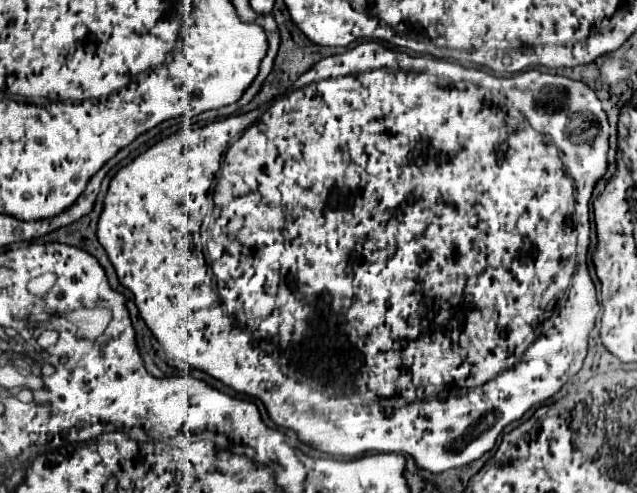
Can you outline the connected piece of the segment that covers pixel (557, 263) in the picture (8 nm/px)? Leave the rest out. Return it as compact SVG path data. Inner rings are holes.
M375 41L359 43L357 47L353 47L345 53L325 57L323 63L319 61L317 67L313 67L311 71L301 75L299 81L305 81L309 85L303 85L303 87L299 87L291 93L285 93L269 105L266 104L244 114L207 123L205 127L197 127L193 130L191 125L187 125L187 127L179 129L177 133L157 141L145 153L135 157L129 165L121 167L109 183L109 189L107 189L107 195L105 195L105 201L103 201L103 211L101 211L99 225L97 225L97 239L103 245L103 249L107 251L121 285L127 287L135 295L135 303L139 307L141 317L145 319L147 327L153 331L155 339L161 343L161 347L163 347L163 351L169 359L185 361L191 367L201 369L201 371L209 373L211 377L223 381L231 389L261 399L265 403L271 419L279 427L293 429L303 443L309 443L311 447L325 451L329 455L335 455L335 457L357 457L357 455L363 455L363 453L395 453L395 451L401 451L401 453L411 455L419 467L423 467L431 473L441 473L441 471L447 471L447 469L465 467L471 461L479 459L485 451L489 451L495 445L495 441L497 441L497 437L499 437L499 433L503 431L505 425L521 419L533 405L541 405L549 397L553 397L567 383L567 379L573 377L583 365L583 359L587 355L589 331L593 329L595 317L599 313L599 303L597 303L597 297L595 297L595 285L593 285L589 269L587 269L587 251L589 251L589 243L591 243L589 241L587 203L593 195L597 181L607 173L609 119L607 119L595 91L587 83L573 81L573 79L563 77L563 75L541 73L537 69L529 69L529 71L513 75L509 79L507 77L499 79L499 77L493 77L493 75L489 75L481 69L467 69L467 67L461 67L461 65L455 65L455 63L449 63L449 61L443 61L443 59L425 57L425 55L415 57L415 55L405 53L405 51L399 51L397 47L387 47L387 45L375 43ZM463 85L469 85L469 105L463 105L463 93L467 93L467 89L463 89ZM217 169L219 169L219 177L217 177L217 185L213 189L212 197L213 177L215 177ZM212 210L215 213L215 221L207 227L207 259L205 259L205 255L197 249L197 245L191 243L189 235L197 233L197 229L203 221L203 215Z

